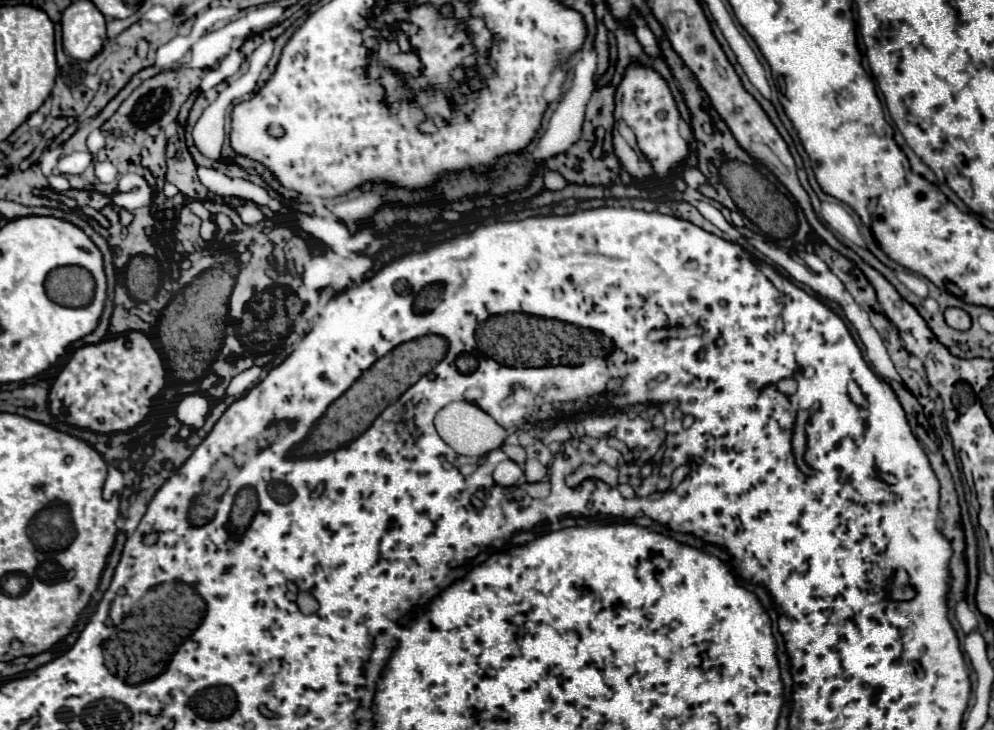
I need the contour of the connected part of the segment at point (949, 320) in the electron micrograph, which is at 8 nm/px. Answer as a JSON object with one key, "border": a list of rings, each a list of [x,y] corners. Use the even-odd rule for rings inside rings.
{"border":[[[946,308],[944,310],[946,324],[956,330],[968,330],[970,328],[970,316],[962,308]]]}

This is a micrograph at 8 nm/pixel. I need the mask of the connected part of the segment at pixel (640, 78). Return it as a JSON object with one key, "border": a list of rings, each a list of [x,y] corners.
{"border":[[[632,64],[628,72],[624,74],[624,80],[620,82],[620,88],[616,90],[616,120],[626,120],[626,124],[634,130],[636,142],[640,152],[646,156],[646,162],[638,158],[638,154],[624,142],[624,138],[614,132],[614,144],[616,152],[620,152],[620,160],[624,160],[624,168],[632,172],[636,178],[644,178],[650,174],[666,176],[676,164],[680,164],[684,158],[688,158],[688,144],[678,132],[680,114],[674,104],[674,98],[670,94],[668,84],[662,80],[662,76],[650,68],[642,68]]]}

